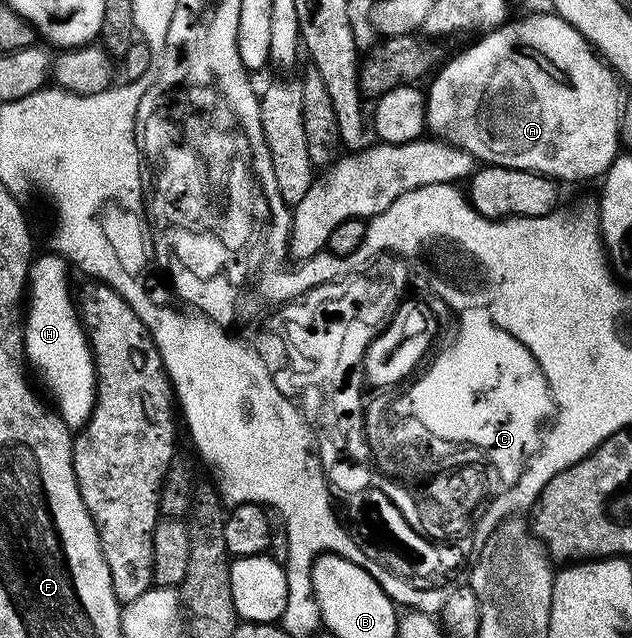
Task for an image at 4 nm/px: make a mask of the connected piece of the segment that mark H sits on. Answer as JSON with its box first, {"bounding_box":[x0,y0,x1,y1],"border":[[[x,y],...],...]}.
{"bounding_box":[23,257,97,431],"border":[[[41,257],[30,264],[27,278],[27,312],[23,317],[25,355],[30,366],[41,369],[41,377],[53,396],[56,412],[70,430],[80,431],[89,421],[97,404],[97,368],[93,366],[93,350],[89,347],[87,330],[81,323],[75,297],[69,294],[69,269],[61,257]]]}

